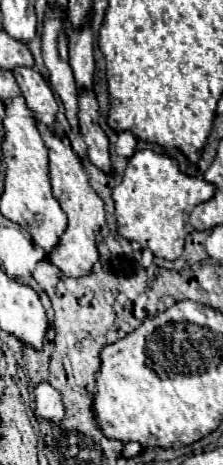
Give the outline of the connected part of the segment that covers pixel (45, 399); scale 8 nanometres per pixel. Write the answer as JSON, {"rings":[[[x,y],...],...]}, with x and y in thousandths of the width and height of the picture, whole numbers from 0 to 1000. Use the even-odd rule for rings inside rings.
{"rings":[[[184,824],[157,832],[157,888],[211,905],[274,905],[291,884],[274,867],[274,849],[229,832],[229,824]]]}

